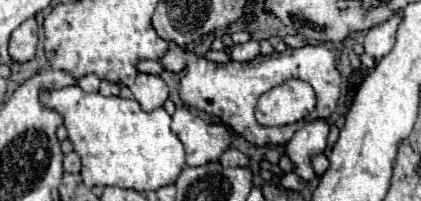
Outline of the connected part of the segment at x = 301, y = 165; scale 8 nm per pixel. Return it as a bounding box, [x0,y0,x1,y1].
[287,118,331,182]

